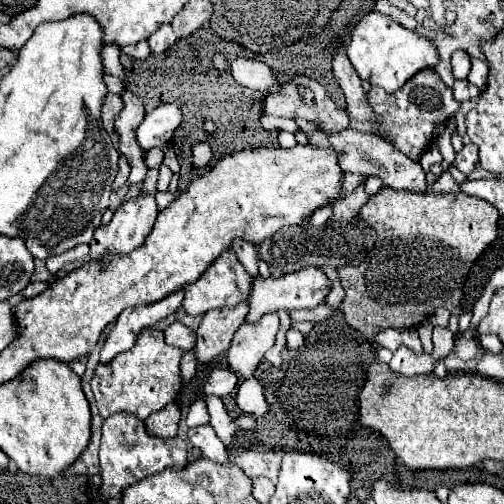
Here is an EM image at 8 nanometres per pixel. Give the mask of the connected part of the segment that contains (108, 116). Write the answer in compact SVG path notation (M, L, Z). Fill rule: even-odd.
M108 94L106 96L106 104L102 110L102 120L104 120L104 128L108 134L114 134L114 120L116 116L122 112L122 98L118 94Z

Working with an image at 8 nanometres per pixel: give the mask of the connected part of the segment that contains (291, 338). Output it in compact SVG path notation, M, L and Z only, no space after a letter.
M290 329L286 334L287 347L298 349L304 345L305 336L298 330Z

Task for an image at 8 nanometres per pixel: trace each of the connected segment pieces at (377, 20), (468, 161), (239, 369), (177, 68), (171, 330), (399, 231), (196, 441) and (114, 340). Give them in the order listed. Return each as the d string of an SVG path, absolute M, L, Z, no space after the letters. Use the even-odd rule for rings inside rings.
M370 12L352 30L352 40L348 44L348 58L362 80L384 88L388 94L402 88L412 76L424 68L434 68L440 62L438 48L434 42L416 30L404 28L390 16Z
M468 144L464 146L460 152L456 152L456 160L454 160L454 166L462 172L462 174L470 174L474 170L478 162L478 148L474 144Z
M266 314L258 324L244 322L228 348L228 366L242 378L252 378L266 350L272 348L274 336L280 330L278 314Z
M194 32L194 36L190 38L180 38L164 54L150 54L144 60L132 60L130 56L122 58L122 64L128 72L128 80L132 84L132 92L144 102L146 112L158 108L164 102L174 102L180 108L184 108L182 112L184 120L174 132L174 138L170 140L170 146L176 152L178 162L182 166L182 178L180 178L182 188L192 178L200 176L196 170L190 170L192 168L190 148L196 142L208 142L212 146L212 164L238 150L278 146L276 142L278 132L264 130L260 124L260 118L264 114L264 98L250 98L250 90L242 88L240 84L234 84L230 70L216 72L216 68L212 66L216 54L222 54L230 64L238 56L238 48L230 48L230 44L218 44L218 40L212 40L212 32L208 44L208 32ZM210 78L212 78L212 92L210 92ZM206 120L216 124L216 132L208 134L204 130ZM178 144L182 144L182 148L178 148Z
M182 322L170 324L166 328L164 336L166 336L166 344L176 346L176 348L180 348L184 352L190 352L194 348L194 344L196 344L196 332L192 328L184 326Z
M384 186L358 212L378 234L374 250L362 264L338 268L346 290L340 304L346 322L370 340L384 328L416 328L436 308L466 314L466 304L460 304L462 286L474 260L496 238L498 216L494 206L474 196L410 194Z
M210 424L198 426L198 428L190 428L188 430L188 438L190 438L190 444L194 448L200 448L202 456L210 458L212 462L218 462L218 464L228 464L230 462L228 452L226 452L226 446L216 436L216 432L212 430Z
M178 290L160 302L154 302L148 306L126 308L118 316L114 328L110 330L110 334L104 342L104 348L100 352L100 362L110 362L116 354L130 350L136 344L138 334L144 328L150 328L150 326L158 324L160 320L164 320L166 316L174 314L182 306L182 300L184 300L184 290Z

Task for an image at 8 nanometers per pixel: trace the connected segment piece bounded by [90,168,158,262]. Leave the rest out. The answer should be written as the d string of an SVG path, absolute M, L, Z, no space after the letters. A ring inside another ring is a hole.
M150 168L148 174L146 174L146 180L144 180L144 188L142 188L146 192L146 196L138 196L138 198L122 202L118 206L118 210L114 212L112 220L106 226L96 228L96 232L92 236L92 242L90 242L90 262L102 262L110 254L116 254L116 256L130 254L134 248L138 248L146 240L146 236L152 232L154 220L158 216L158 208L156 208L156 202L154 202L156 180L158 180L158 168ZM102 242L106 242L106 246Z

